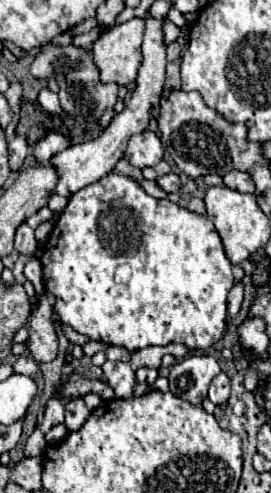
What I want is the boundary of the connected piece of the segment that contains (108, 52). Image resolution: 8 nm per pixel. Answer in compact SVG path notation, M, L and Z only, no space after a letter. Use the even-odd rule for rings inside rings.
M132 18L124 24L118 24L116 28L108 30L106 34L100 36L100 40L94 42L92 56L94 56L94 64L100 70L102 84L114 82L118 86L128 86L130 82L134 82L138 68L142 64L142 52L140 52L142 36L144 36L144 18Z

